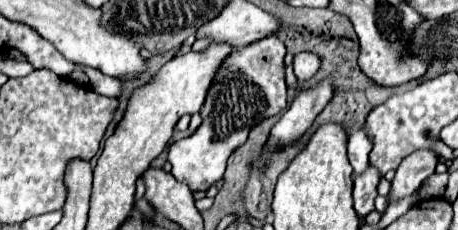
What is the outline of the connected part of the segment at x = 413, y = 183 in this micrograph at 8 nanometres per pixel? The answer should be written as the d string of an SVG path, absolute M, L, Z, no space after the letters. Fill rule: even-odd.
M417 150L405 156L405 160L401 160L397 168L395 180L391 182L389 202L411 196L415 190L419 190L419 186L435 172L437 162L439 154L435 154L433 150Z

